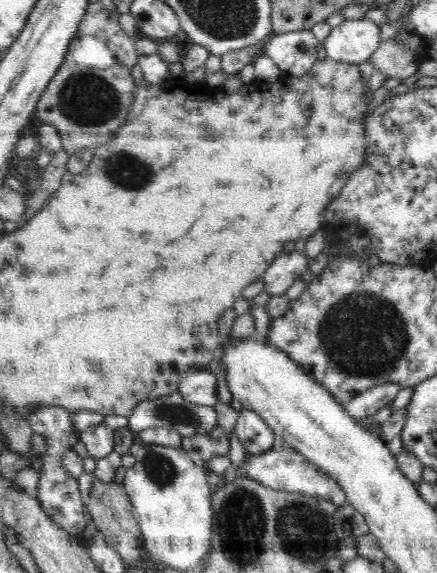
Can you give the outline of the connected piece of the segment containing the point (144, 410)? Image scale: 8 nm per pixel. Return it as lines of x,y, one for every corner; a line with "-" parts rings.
179,391
171,395
157,397
153,400
139,402
128,416
128,427
131,431
139,433
148,428
172,428
177,430
181,437
212,434
218,426
217,412
212,406
201,406
183,398

